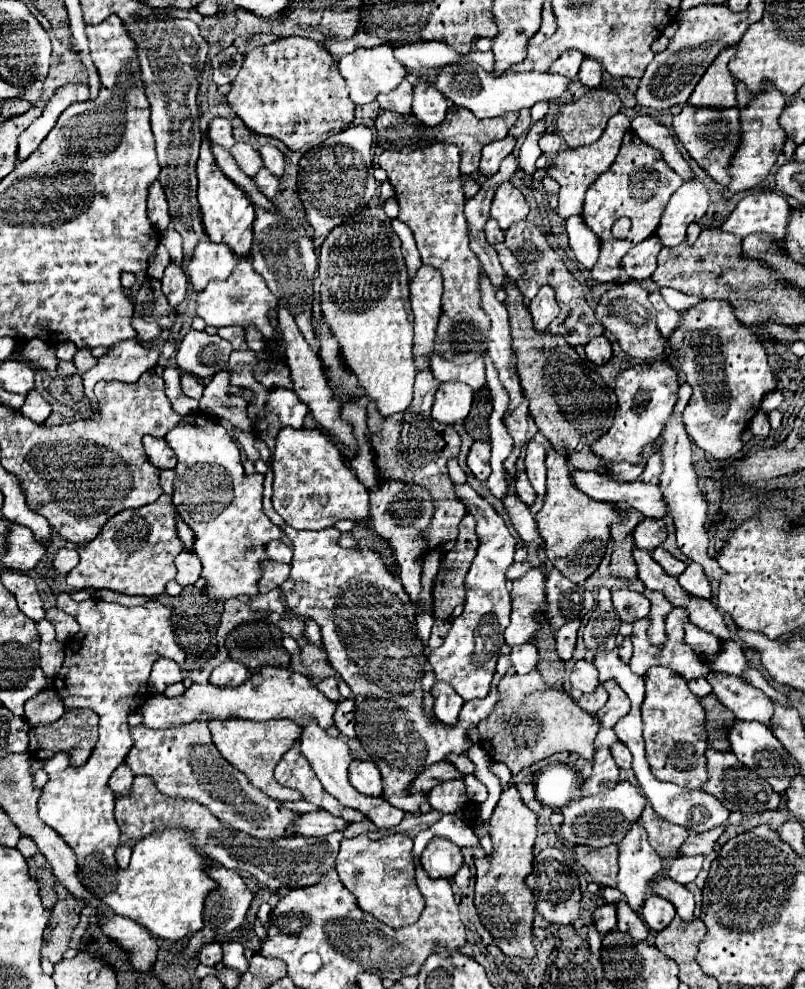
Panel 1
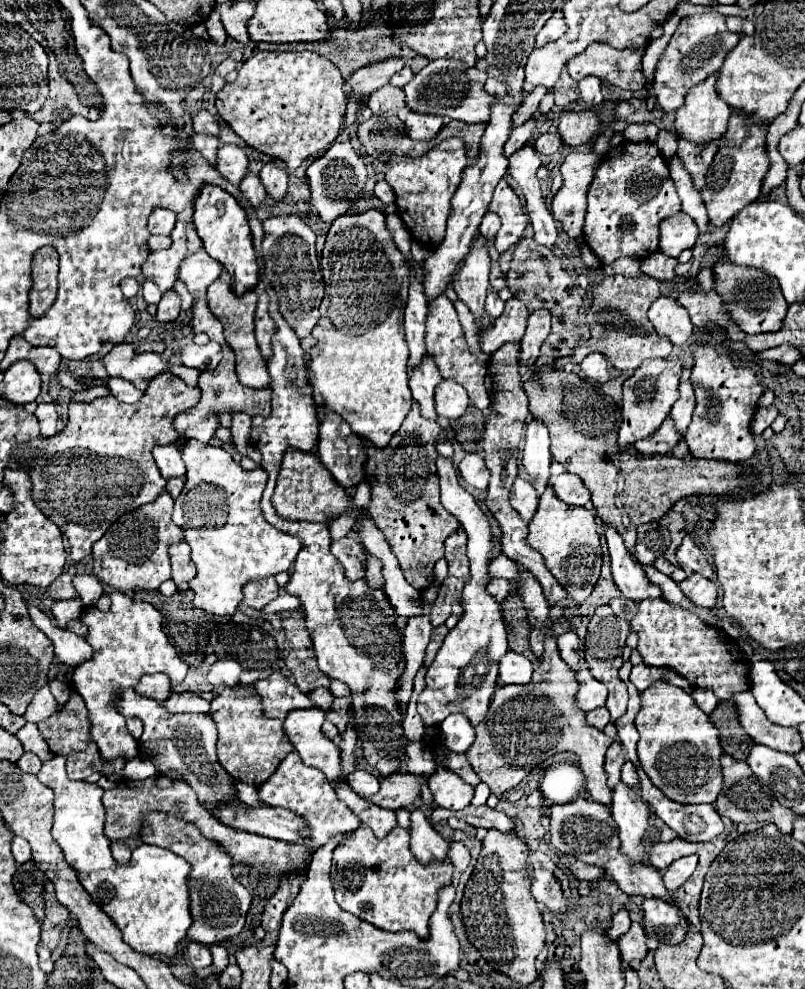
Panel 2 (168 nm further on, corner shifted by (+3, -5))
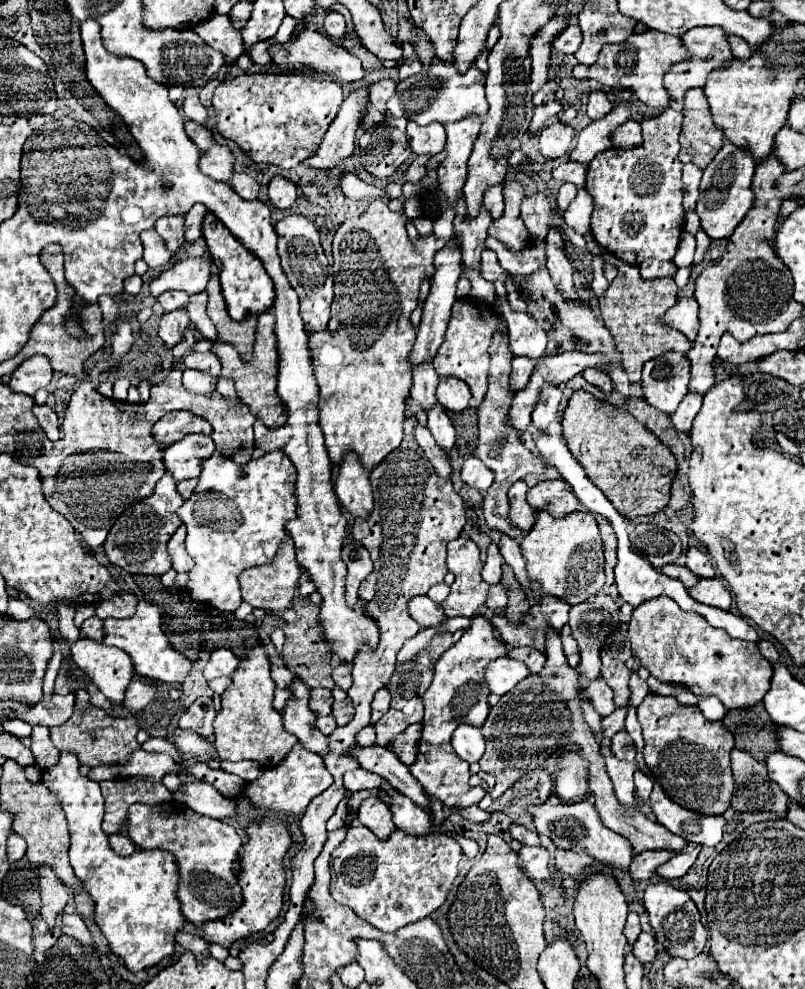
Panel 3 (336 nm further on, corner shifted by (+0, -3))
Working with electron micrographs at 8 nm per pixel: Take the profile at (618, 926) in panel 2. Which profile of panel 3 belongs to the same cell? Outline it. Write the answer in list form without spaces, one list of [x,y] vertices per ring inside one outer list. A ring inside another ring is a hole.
[[[630,913],[630,915],[628,915],[626,927],[624,927],[624,935],[626,935],[626,939],[628,939],[630,945],[638,939],[638,935],[640,935],[640,919],[638,919],[636,913]]]

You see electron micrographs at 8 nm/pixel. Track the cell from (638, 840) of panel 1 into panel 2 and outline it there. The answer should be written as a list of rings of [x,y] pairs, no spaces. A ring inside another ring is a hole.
[[[619,781],[613,789],[611,813],[617,821],[621,853],[633,863],[641,863],[647,857],[645,833],[649,827],[649,805],[641,801],[631,787]]]

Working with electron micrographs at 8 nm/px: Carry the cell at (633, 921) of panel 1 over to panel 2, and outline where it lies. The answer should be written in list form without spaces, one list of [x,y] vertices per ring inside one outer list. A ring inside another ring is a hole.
[[[631,923],[629,931],[617,939],[617,945],[625,963],[637,963],[647,955],[645,931],[639,923]]]

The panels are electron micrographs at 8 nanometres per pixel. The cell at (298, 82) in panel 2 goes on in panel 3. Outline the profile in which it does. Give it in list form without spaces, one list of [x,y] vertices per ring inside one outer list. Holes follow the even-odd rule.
[[[242,73],[232,81],[222,81],[212,99],[214,115],[216,115],[216,129],[222,137],[234,141],[252,161],[256,163],[270,163],[280,169],[294,169],[304,159],[312,157],[324,133],[328,131],[330,123],[334,121],[340,105],[342,105],[342,87],[336,81],[330,81],[322,75],[314,73]]]

